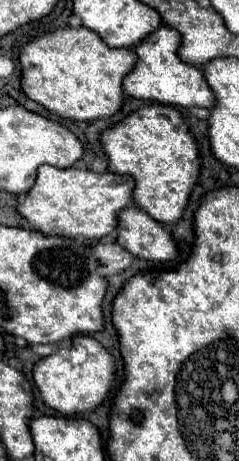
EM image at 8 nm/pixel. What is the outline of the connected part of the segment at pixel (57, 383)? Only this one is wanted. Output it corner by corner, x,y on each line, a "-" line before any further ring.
75,336
70,346
59,346
33,368
33,382
41,400
65,416
77,416
103,402
115,380
115,362
111,354
91,336

